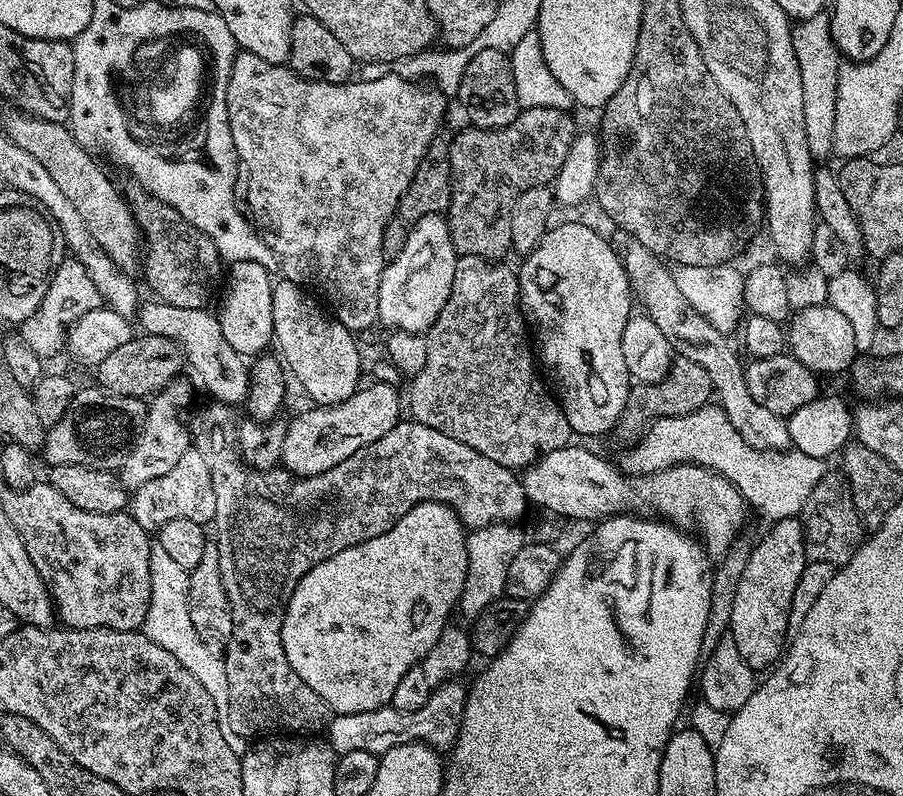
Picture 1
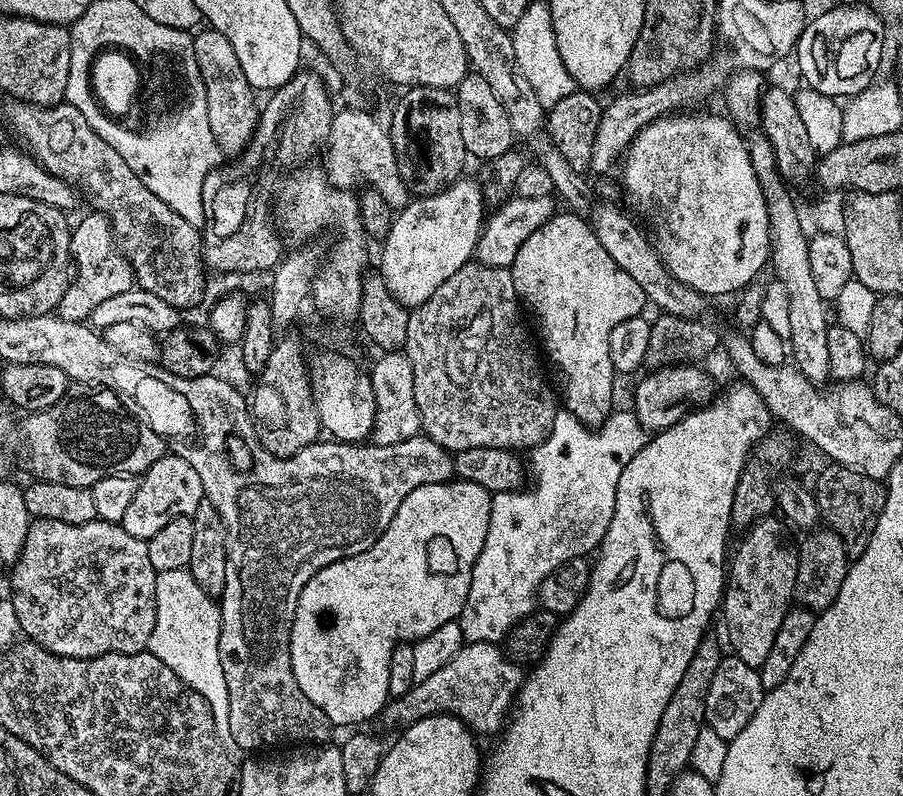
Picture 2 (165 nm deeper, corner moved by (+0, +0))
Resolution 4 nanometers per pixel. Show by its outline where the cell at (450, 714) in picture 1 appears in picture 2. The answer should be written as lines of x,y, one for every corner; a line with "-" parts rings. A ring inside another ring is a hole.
466,642
442,670
430,674
430,678
416,681
406,694
389,699
378,720
388,728
403,730
427,716
447,714
457,716
473,734
495,737
510,715
524,678
521,665
508,659
503,647
486,642

